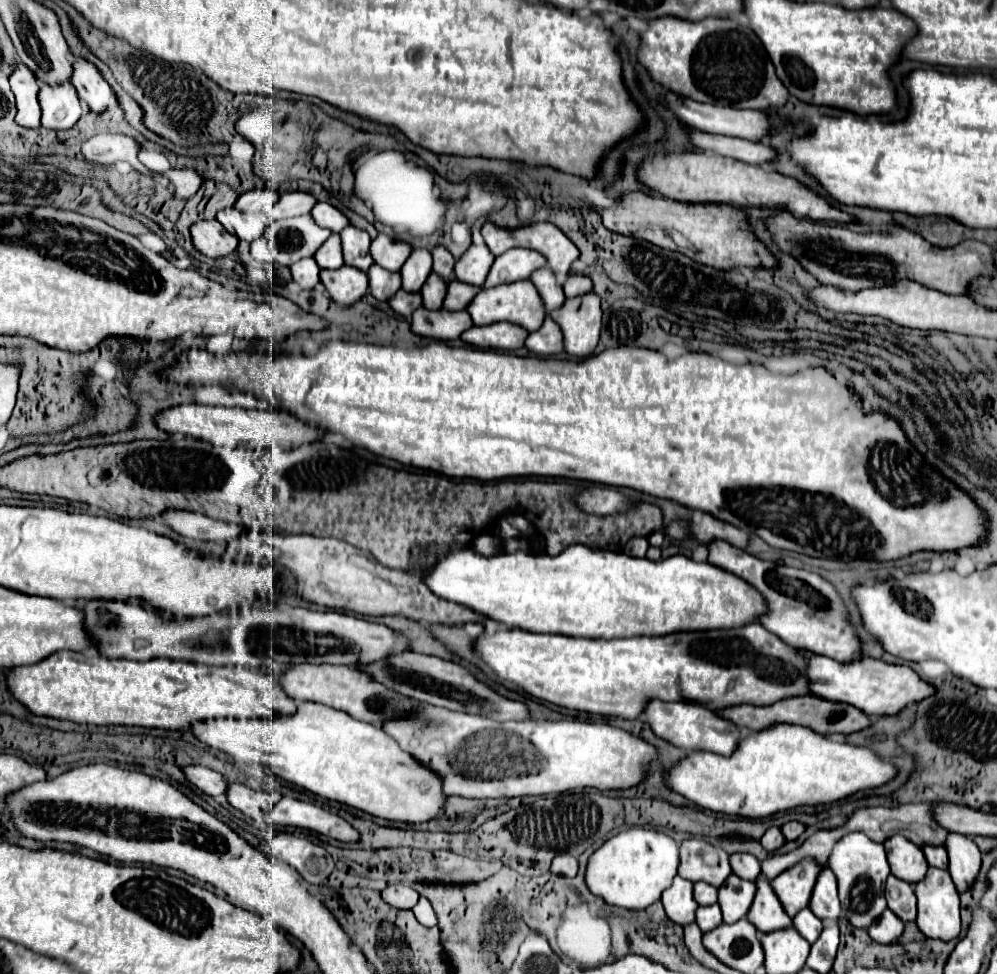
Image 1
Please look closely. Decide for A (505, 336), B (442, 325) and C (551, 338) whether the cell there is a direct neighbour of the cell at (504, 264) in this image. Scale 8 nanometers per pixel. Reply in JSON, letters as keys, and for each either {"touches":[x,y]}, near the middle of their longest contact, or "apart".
{"A":"apart","B":"apart","C":"apart"}

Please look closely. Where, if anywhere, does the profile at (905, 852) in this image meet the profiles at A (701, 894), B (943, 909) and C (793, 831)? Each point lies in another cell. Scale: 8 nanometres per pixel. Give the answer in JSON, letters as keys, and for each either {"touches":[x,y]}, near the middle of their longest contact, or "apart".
{"A":"apart","B":{"touches":[923,876]},"C":"apart"}

